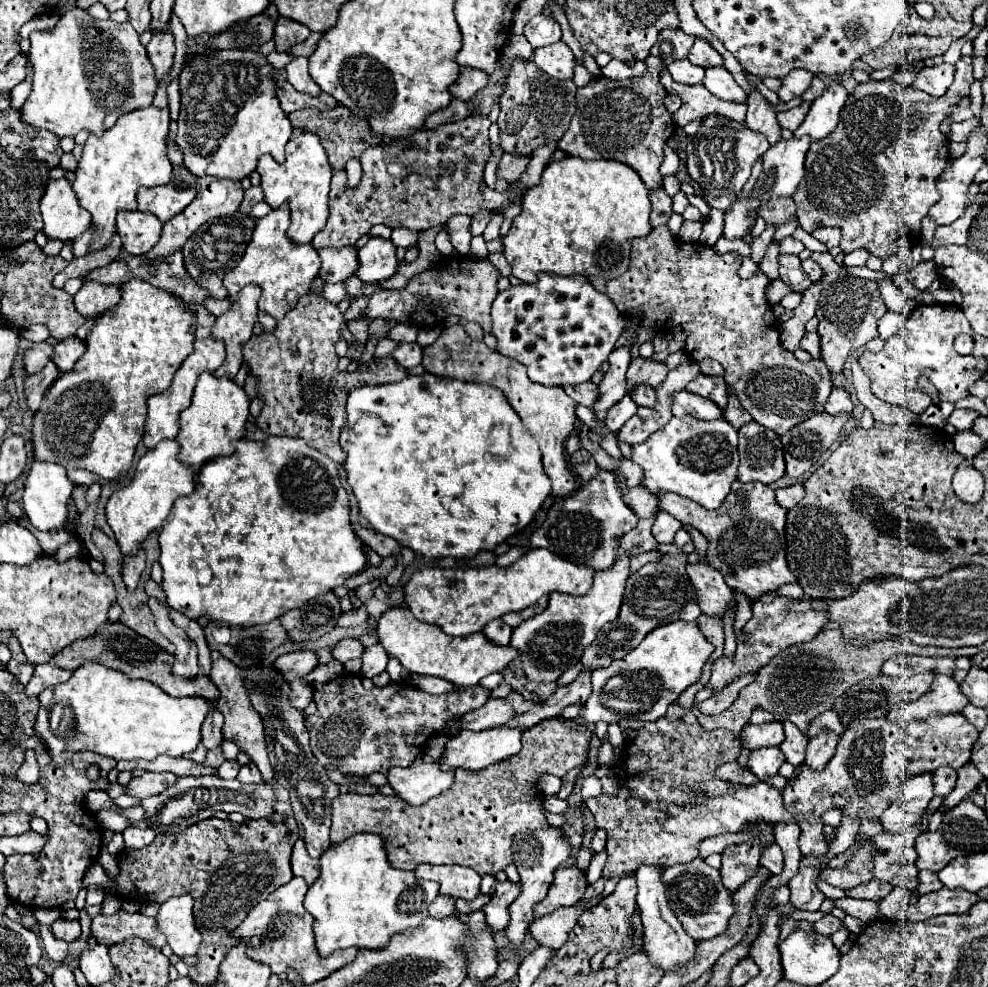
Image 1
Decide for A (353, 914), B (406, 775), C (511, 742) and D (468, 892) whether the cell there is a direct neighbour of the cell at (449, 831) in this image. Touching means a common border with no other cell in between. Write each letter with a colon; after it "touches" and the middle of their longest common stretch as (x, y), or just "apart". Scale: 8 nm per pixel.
A: touches (385, 848)
B: touches (429, 799)
C: touches (495, 761)
D: touches (448, 864)

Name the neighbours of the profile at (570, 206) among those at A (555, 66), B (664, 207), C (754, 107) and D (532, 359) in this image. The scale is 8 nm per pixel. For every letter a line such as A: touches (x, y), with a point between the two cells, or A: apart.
A: apart
B: touches (651, 209)
C: apart
D: touches (553, 273)

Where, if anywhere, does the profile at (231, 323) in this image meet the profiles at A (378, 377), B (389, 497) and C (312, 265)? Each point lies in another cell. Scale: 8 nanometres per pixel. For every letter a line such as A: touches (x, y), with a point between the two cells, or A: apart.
A: touches (244, 346)
B: apart
C: touches (247, 285)

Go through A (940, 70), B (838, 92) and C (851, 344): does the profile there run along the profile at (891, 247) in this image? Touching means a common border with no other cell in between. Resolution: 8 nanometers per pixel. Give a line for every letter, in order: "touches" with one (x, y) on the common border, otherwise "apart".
A: touches (948, 88)
B: touches (836, 124)
C: apart

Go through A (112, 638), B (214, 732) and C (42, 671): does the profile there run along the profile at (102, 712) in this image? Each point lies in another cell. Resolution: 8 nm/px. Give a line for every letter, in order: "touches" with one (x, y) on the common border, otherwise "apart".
A: touches (147, 680)
B: touches (203, 724)
C: touches (55, 684)

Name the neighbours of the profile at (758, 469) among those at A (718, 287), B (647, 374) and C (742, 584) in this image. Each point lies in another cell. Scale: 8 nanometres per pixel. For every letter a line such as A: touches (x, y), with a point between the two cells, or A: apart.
A: touches (767, 427)
B: apart
C: touches (753, 480)

